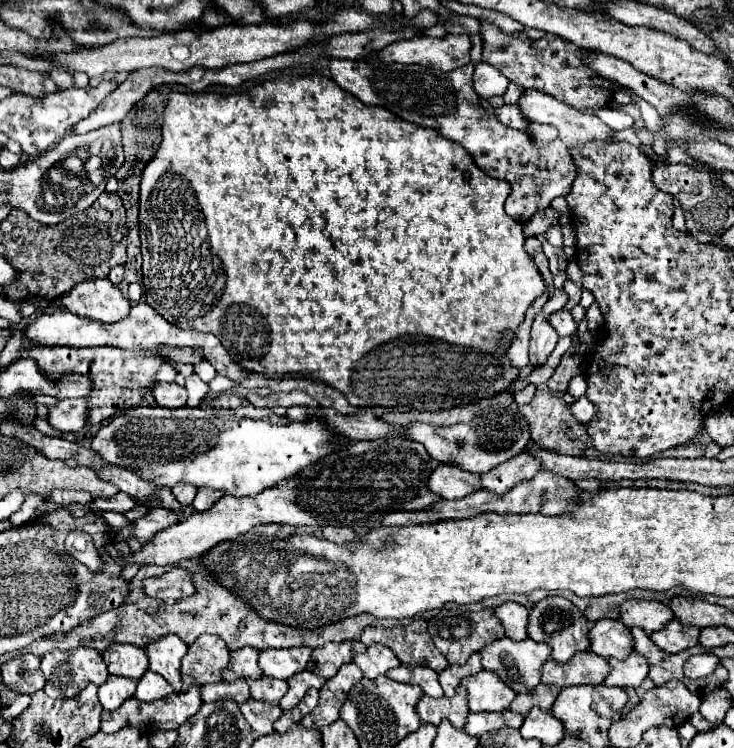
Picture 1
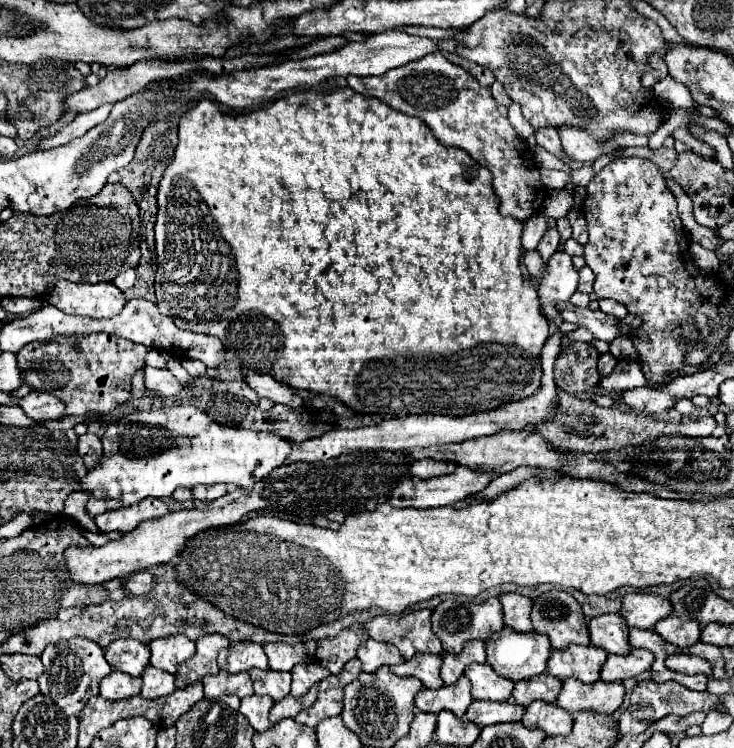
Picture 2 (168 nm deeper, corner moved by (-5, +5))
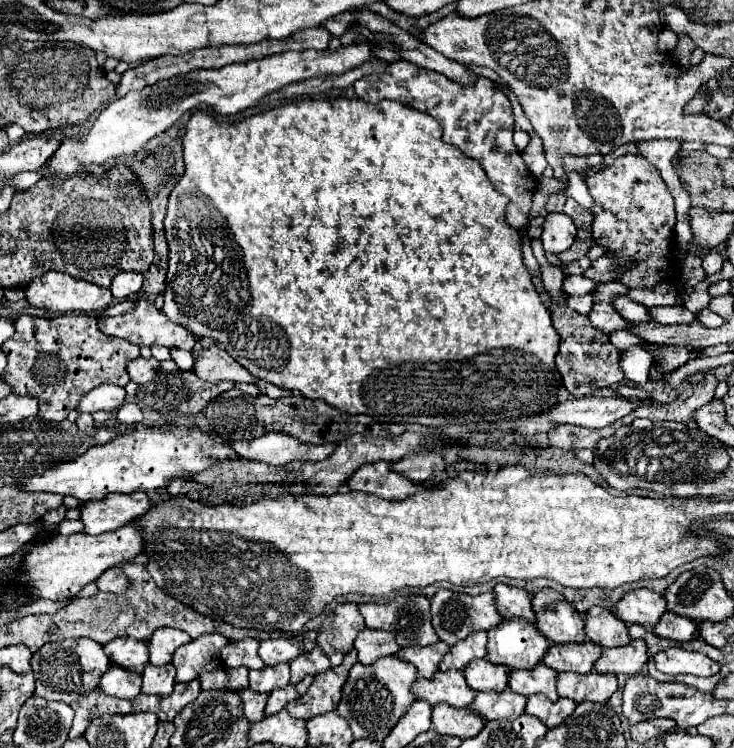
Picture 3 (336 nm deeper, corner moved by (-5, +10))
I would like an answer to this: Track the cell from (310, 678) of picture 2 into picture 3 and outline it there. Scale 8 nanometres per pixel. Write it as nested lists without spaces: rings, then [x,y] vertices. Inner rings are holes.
[[[314,646],[310,652],[304,652],[296,660],[292,660],[290,668],[292,668],[290,684],[298,684],[308,674],[316,676],[320,672],[326,672],[330,668],[330,660],[320,646]]]

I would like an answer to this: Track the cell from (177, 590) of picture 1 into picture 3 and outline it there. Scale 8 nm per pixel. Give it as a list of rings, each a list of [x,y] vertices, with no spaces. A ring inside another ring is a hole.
[[[118,566],[108,568],[108,572],[104,572],[96,584],[102,592],[124,592],[124,588],[128,588],[128,580],[124,580],[124,572]]]

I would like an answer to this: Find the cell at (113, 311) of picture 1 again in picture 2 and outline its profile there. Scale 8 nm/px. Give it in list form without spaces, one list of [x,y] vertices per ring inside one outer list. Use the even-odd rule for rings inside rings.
[[[58,281],[56,289],[46,295],[46,301],[70,315],[84,315],[92,319],[106,319],[118,315],[126,297],[114,283],[72,283]]]

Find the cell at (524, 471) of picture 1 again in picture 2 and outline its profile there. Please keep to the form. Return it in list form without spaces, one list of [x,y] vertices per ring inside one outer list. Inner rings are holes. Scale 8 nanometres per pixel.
[[[458,465],[458,469],[454,473],[444,475],[444,477],[432,477],[432,479],[408,477],[408,481],[404,481],[404,485],[398,485],[398,489],[392,493],[390,505],[394,505],[394,507],[414,507],[414,509],[430,509],[430,507],[452,505],[458,499],[464,499],[468,495],[474,495],[474,493],[486,489],[486,485],[494,479],[496,479],[496,475],[492,475],[492,473],[468,469],[468,467],[462,467],[462,465]]]

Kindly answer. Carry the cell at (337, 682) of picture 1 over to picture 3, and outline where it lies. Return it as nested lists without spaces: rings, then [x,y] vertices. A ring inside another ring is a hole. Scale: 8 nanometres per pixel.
[[[350,650],[340,666],[320,672],[320,676],[314,676],[314,682],[308,688],[308,692],[288,702],[286,706],[288,714],[300,720],[310,720],[314,716],[334,710],[336,704],[340,702],[340,688],[346,682],[348,672],[356,662],[358,662],[356,650]]]

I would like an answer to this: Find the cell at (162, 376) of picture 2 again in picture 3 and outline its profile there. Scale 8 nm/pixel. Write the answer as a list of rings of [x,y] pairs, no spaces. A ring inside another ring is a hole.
[[[136,358],[128,364],[128,376],[136,384],[144,384],[146,380],[152,380],[156,376],[156,368],[160,368],[160,362],[156,358]]]

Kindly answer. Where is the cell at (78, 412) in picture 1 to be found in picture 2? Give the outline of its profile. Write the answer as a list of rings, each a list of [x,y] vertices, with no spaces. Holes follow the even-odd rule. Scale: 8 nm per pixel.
[[[32,391],[20,401],[20,407],[24,413],[34,421],[48,421],[48,419],[60,419],[66,415],[66,405],[56,395],[46,391]]]

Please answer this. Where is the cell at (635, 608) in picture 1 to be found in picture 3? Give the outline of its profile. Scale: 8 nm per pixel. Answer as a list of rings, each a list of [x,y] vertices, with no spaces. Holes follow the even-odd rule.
[[[646,588],[628,592],[616,606],[614,614],[626,624],[640,624],[646,628],[652,628],[658,624],[662,614],[666,612],[666,600]]]

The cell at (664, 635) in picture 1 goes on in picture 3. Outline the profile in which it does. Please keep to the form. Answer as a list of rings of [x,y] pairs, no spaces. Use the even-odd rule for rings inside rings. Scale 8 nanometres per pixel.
[[[666,612],[662,616],[662,620],[654,626],[654,632],[660,638],[668,638],[668,640],[676,640],[676,642],[686,642],[696,638],[698,634],[698,626],[692,618],[684,618],[684,616],[676,616],[672,612]]]

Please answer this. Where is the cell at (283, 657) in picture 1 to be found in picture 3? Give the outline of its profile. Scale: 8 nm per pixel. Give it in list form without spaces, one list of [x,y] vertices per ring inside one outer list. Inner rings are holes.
[[[278,638],[278,640],[262,640],[258,654],[268,666],[274,666],[280,662],[292,662],[296,656],[300,656],[306,650],[310,650],[310,642]]]

